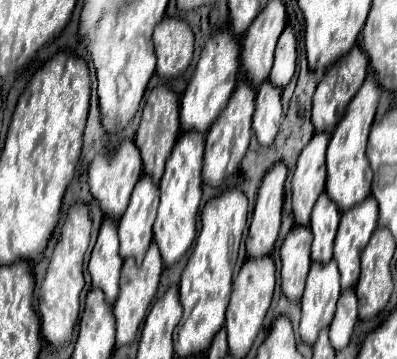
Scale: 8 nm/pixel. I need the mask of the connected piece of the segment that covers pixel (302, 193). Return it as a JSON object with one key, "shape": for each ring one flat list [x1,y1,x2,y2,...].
{"shape":[[315,134,303,148,293,174,293,214,297,226,309,226,311,210,325,190,325,152,331,134]]}

